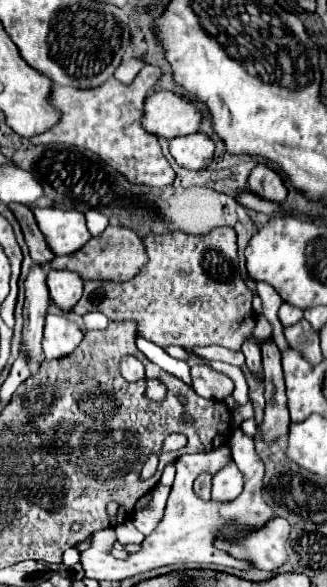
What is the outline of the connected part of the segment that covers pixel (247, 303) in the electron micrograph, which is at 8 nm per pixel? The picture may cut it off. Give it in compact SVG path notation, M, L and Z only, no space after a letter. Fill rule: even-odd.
M231 226L215 228L207 234L193 236L185 232L169 232L157 236L145 236L145 254L147 264L127 282L111 282L111 280L87 280L83 298L73 308L75 314L83 316L87 312L103 312L109 320L135 320L139 324L139 334L149 342L167 348L179 346L193 350L197 346L225 346L231 350L239 350L243 340L251 336L255 326L251 298L253 292L245 286L239 256L237 256L237 236Z

